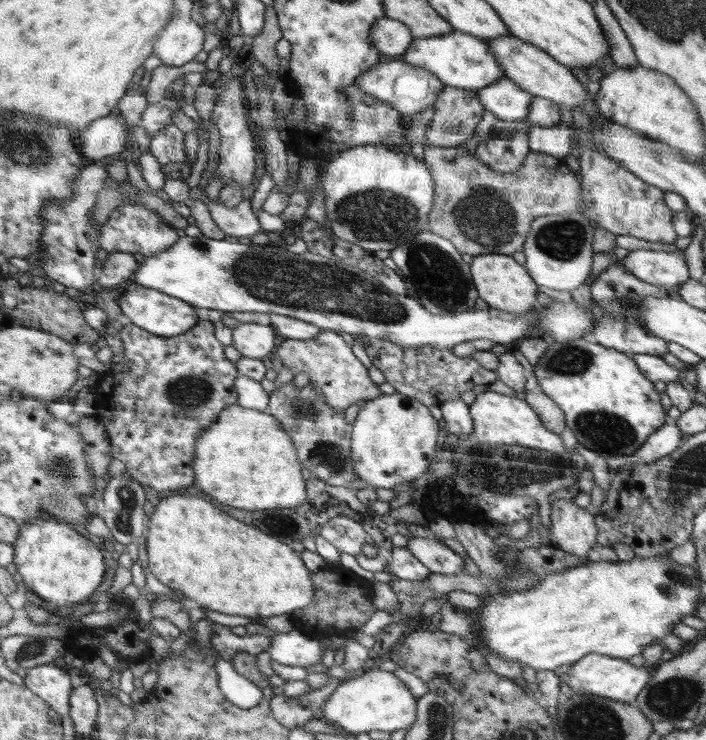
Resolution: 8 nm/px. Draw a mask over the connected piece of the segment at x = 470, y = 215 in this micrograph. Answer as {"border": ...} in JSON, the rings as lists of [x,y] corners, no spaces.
{"border":[[[424,145],[423,148],[425,163],[430,167],[430,174],[434,176],[434,207],[429,215],[429,228],[434,234],[449,239],[469,259],[482,254],[513,255],[514,252],[520,252],[524,249],[529,230],[538,217],[582,210],[582,177],[578,178],[579,167],[571,158],[562,160],[548,154],[530,152],[515,172],[499,173],[485,166],[477,155],[462,145]]]}

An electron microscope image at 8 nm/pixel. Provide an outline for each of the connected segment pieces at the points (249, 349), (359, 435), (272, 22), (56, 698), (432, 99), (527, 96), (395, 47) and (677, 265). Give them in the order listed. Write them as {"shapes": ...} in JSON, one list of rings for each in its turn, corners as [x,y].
{"shapes":[[[[241,323],[232,330],[231,345],[242,357],[261,359],[276,348],[276,330],[270,324]]],[[[395,392],[390,395],[380,395],[361,406],[352,426],[350,451],[356,475],[367,482],[372,488],[394,489],[402,482],[414,480],[422,474],[430,462],[436,462],[436,446],[438,446],[440,426],[432,418],[430,410],[420,400]]],[[[266,5],[265,26],[263,30],[252,39],[252,50],[256,61],[264,65],[272,77],[279,76],[281,59],[276,54],[276,43],[283,38],[276,11],[273,6]]],[[[52,664],[38,666],[29,669],[25,677],[26,684],[34,691],[37,691],[38,696],[45,698],[60,714],[70,714],[70,698],[74,694],[74,682],[70,671],[64,667]]],[[[402,60],[378,64],[378,66],[373,67],[370,71],[362,75],[362,77],[358,78],[357,86],[363,92],[367,92],[371,96],[376,96],[382,102],[386,102],[390,106],[393,106],[394,109],[398,109],[402,114],[408,113],[412,115],[416,114],[416,112],[426,110],[428,106],[436,103],[438,96],[445,88],[445,85],[437,79],[434,73],[420,66],[407,64]]],[[[501,79],[498,83],[477,92],[478,98],[494,116],[502,120],[522,120],[530,113],[535,96],[518,87],[509,79]]],[[[387,17],[379,19],[371,29],[371,40],[386,56],[404,55],[415,42],[413,32],[406,23]]],[[[633,250],[622,260],[624,268],[644,282],[678,292],[690,280],[688,262],[683,251]]]]}

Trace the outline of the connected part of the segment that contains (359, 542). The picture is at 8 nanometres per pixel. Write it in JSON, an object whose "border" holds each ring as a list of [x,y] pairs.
{"border":[[[341,515],[329,519],[322,526],[320,535],[336,547],[338,553],[343,552],[350,556],[360,553],[369,539],[358,522]]]}

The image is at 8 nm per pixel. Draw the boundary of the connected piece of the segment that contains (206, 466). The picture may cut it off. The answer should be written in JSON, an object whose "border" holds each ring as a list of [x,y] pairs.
{"border":[[[234,404],[222,410],[222,422],[214,422],[206,428],[206,438],[202,438],[202,446],[198,446],[198,482],[194,482],[218,502],[224,502],[234,508],[244,510],[266,510],[266,508],[294,508],[307,500],[308,490],[302,476],[302,466],[296,458],[296,447],[293,439],[286,430],[282,429],[281,422],[274,415],[266,411],[248,409]]]}

